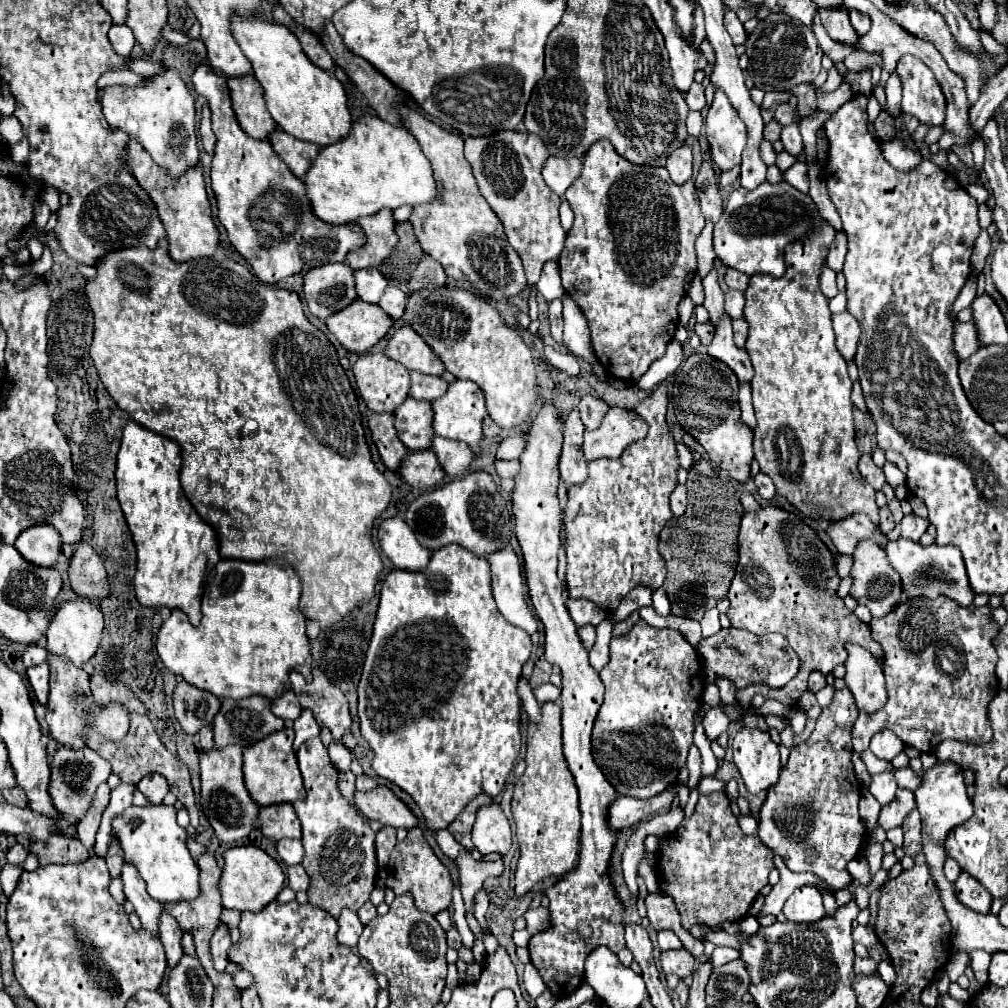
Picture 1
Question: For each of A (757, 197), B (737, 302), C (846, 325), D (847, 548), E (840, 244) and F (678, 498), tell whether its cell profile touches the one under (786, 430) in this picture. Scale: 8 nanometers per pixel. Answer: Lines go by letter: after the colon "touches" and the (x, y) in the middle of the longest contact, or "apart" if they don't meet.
A: touches (785, 251)
B: touches (744, 304)
C: touches (834, 338)
D: touches (853, 514)
E: touches (830, 246)
F: apart

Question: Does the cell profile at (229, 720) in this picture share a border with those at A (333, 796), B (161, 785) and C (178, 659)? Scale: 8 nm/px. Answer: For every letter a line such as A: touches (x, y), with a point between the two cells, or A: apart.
A: apart
B: apart
C: touches (247, 696)

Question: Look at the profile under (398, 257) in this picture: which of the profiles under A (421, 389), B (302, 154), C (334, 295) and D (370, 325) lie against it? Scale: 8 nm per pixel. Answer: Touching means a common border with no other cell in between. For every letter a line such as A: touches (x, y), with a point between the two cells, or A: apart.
A: apart
B: apart
C: apart
D: apart

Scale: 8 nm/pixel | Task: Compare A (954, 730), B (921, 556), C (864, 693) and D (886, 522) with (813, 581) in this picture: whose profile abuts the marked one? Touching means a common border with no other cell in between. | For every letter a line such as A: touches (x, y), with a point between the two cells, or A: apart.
A: touches (877, 642)
B: apart
C: touches (863, 648)
D: apart

